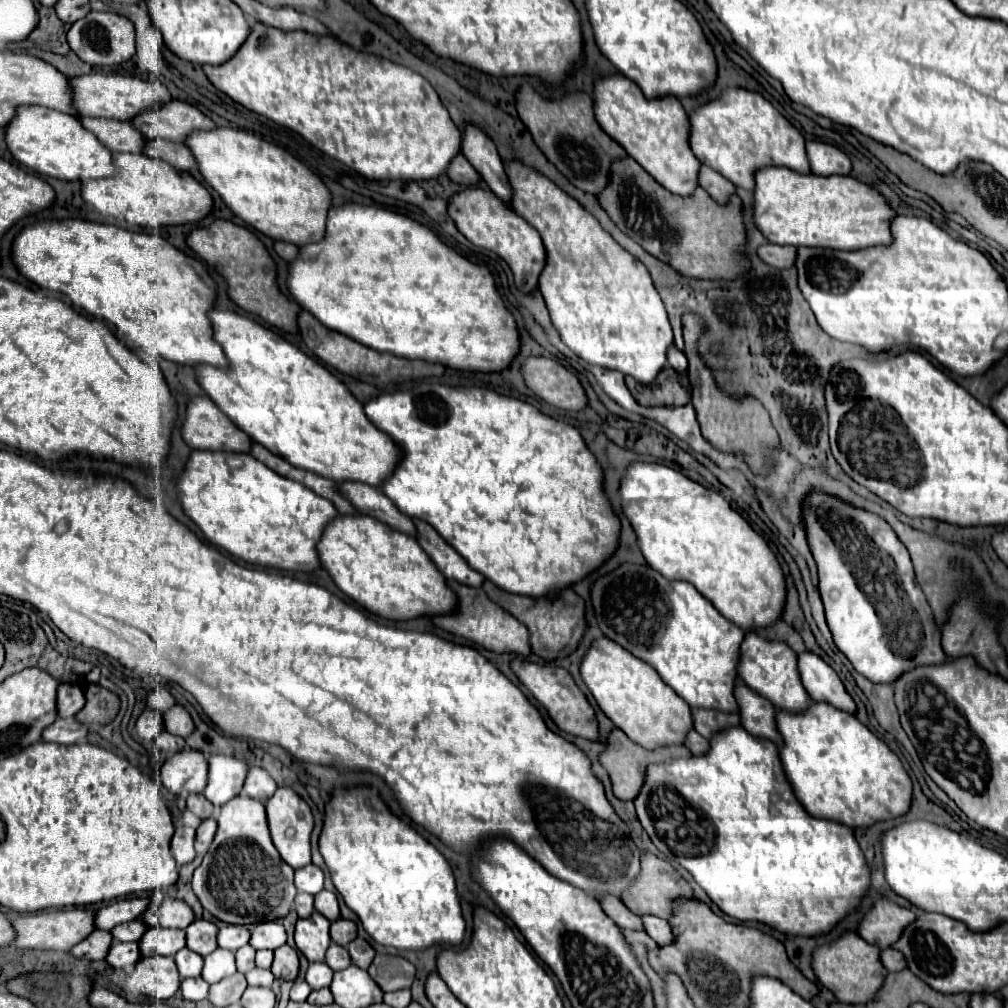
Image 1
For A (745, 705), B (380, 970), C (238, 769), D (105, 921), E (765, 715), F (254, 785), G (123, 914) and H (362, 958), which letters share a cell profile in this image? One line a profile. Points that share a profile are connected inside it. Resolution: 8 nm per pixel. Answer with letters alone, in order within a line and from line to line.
A E
B
C
D G
F
H

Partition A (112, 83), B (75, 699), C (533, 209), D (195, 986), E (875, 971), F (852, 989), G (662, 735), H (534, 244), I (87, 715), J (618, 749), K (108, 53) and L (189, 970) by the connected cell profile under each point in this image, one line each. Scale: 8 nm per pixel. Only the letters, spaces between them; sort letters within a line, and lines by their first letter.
A
B
C
D
E F
G
H
I
J
K
L

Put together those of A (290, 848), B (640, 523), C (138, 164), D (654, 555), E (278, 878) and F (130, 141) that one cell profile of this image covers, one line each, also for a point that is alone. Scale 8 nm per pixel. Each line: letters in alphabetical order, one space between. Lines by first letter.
A
B D
C
E
F

